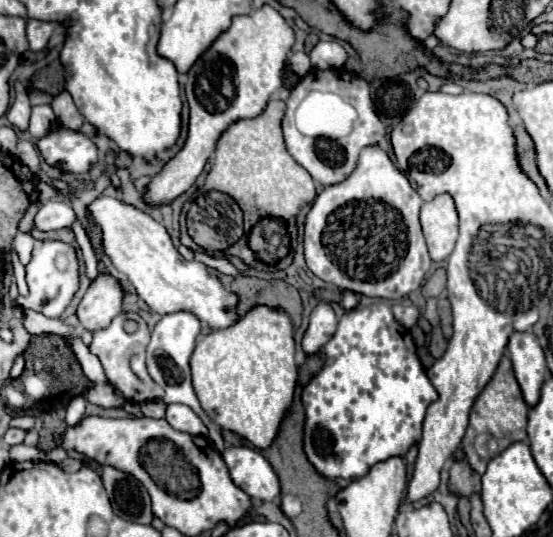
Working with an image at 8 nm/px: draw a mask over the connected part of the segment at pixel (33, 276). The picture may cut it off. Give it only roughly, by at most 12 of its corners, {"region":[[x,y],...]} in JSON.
{"region":[[38,242],[22,308],[60,318],[80,288],[76,248]]}

